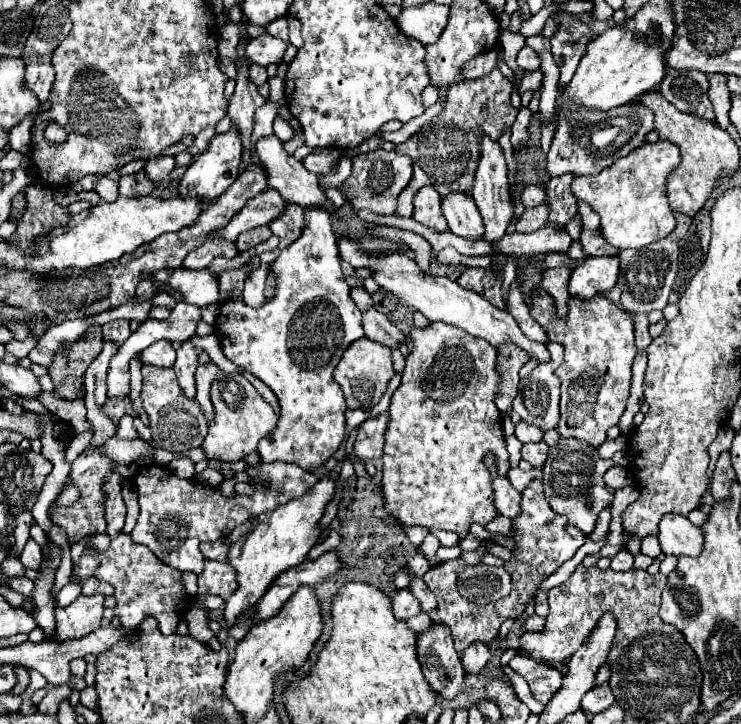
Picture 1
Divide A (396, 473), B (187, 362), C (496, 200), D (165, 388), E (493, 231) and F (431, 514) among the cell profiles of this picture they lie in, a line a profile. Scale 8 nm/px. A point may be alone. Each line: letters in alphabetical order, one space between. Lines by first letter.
A F
B
C E
D

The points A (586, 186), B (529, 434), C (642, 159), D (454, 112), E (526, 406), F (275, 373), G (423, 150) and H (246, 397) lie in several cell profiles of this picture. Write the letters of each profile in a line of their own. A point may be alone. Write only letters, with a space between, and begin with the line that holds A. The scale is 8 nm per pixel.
A C
B
D G
E
F
H

